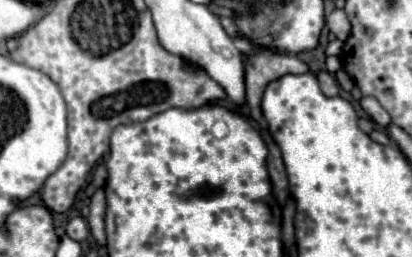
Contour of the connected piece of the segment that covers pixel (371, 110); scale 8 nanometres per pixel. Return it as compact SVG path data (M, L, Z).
M362 98L360 104L362 104L362 108L366 110L366 114L368 114L378 126L382 126L382 128L388 128L388 126L390 126L390 116L388 116L388 112L378 104L378 100L374 100L374 98Z

